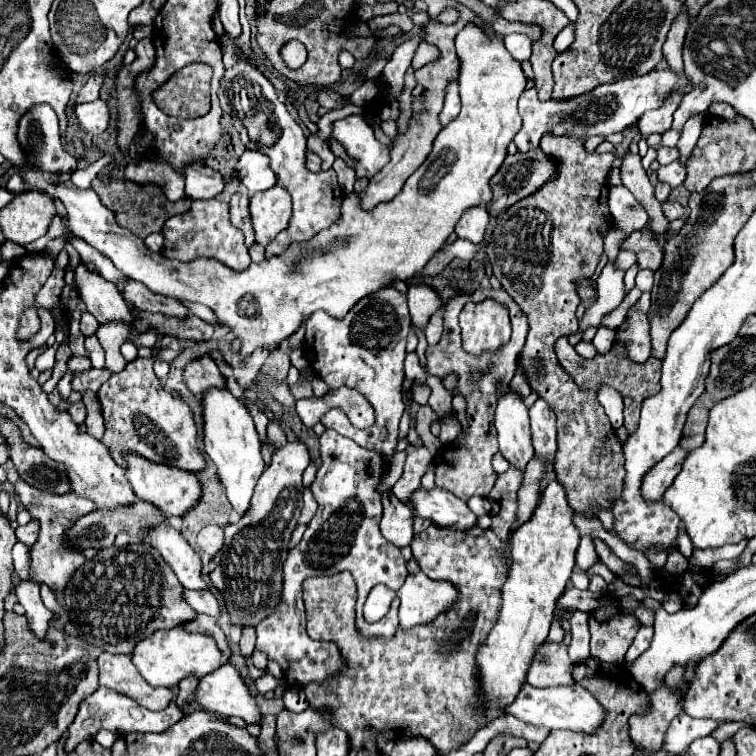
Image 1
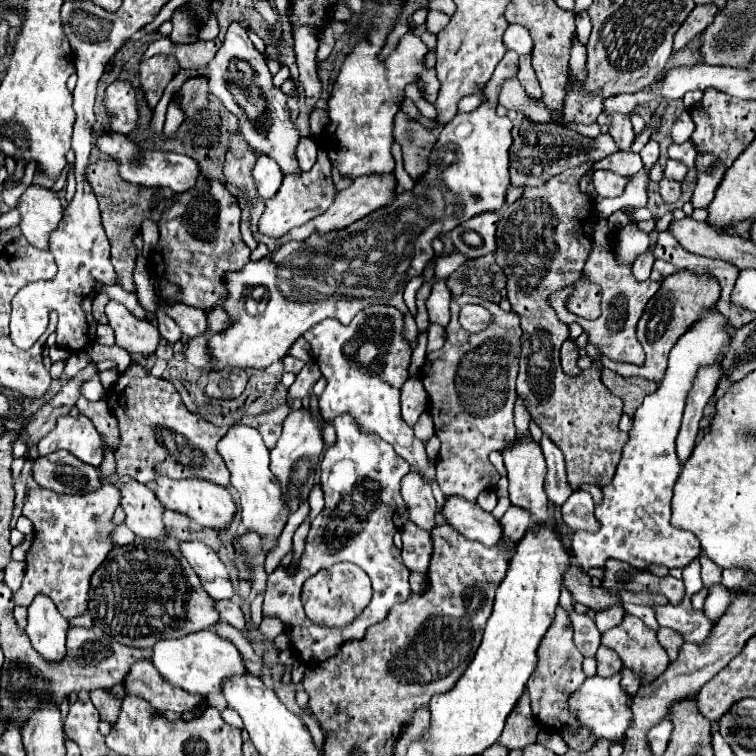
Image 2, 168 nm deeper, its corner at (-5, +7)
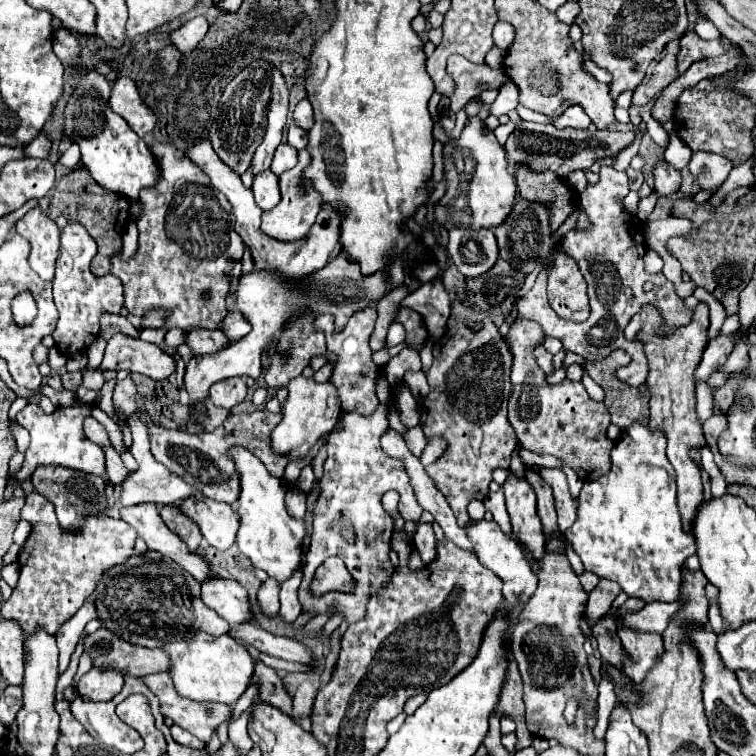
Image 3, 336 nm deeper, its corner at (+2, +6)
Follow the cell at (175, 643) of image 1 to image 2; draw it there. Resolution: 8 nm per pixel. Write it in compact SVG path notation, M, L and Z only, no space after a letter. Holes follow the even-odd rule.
M204 630L196 634L188 634L184 638L176 640L160 640L154 646L152 664L160 670L160 674L172 682L174 686L192 692L192 694L216 694L222 690L222 682L232 676L246 674L246 666L242 662L242 656L238 648L220 638L214 630Z

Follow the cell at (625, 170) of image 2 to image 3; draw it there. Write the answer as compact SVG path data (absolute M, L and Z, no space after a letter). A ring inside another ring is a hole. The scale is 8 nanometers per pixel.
M582 170L569 173L567 177L561 178L560 181L578 193L582 193L588 184L585 173Z

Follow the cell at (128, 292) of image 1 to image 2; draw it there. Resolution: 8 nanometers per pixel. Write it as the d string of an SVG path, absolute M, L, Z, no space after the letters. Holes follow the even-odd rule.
M160 302L160 308L170 318L176 320L182 334L186 334L188 338L196 338L196 336L206 334L208 322L206 322L204 310L196 310L196 308L190 308L190 306L164 306L164 302Z

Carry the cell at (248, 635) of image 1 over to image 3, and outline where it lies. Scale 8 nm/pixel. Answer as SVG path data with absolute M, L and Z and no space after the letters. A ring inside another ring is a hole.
M295 485L289 487L285 495L285 507L293 519L303 519L305 517L305 493Z

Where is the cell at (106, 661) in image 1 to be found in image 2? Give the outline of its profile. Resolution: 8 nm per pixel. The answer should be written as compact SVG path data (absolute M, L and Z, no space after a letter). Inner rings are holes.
M136 662L124 684L128 686L128 694L140 694L140 698L148 698L148 702L162 712L190 712L194 718L198 718L202 716L202 704L208 704L206 696L184 692L160 678L160 672L152 666L152 662Z

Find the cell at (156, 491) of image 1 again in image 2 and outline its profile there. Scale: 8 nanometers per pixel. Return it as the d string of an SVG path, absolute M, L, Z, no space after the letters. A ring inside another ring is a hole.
M158 478L156 480L156 496L160 502L174 512L186 514L190 520L194 520L202 528L212 528L212 530L228 530L230 522L238 510L236 500L232 498L230 490L224 486L216 486L212 482L202 482L198 478L190 480L172 480L172 478Z

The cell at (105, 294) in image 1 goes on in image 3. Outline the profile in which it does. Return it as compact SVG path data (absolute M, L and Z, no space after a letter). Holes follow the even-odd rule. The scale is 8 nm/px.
M119 331L107 341L101 369L125 369L149 375L153 379L167 379L175 371L175 359L155 343L145 343Z

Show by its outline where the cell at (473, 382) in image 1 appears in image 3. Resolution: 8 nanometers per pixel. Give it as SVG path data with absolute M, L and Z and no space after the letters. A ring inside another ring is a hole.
M453 301L447 331L433 349L433 365L427 371L427 381L431 389L429 389L429 395L421 399L419 425L423 427L423 433L427 439L443 437L447 441L447 449L443 451L443 455L435 463L427 465L425 471L449 501L449 507L453 509L459 527L465 527L469 521L469 515L467 515L469 501L471 499L483 501L487 497L491 471L495 467L509 469L511 453L517 445L517 437L513 435L513 427L507 419L507 397L511 391L509 373L511 373L511 351L507 341L499 333L497 325L487 317L487 313L477 311L473 307L465 307L461 301ZM457 315L461 315L461 319L457 319ZM477 323L481 325L481 329L473 331L473 325Z

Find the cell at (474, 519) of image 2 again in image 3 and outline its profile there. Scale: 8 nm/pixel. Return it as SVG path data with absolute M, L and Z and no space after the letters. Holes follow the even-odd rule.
M481 519L481 523L469 521L465 525L465 531L469 535L469 541L473 543L473 553L477 555L477 559L487 569L491 569L495 575L499 575L503 579L503 597L505 597L505 601L507 603L515 603L515 601L527 603L531 599L531 595L535 593L537 575L531 571L529 561L523 557L521 545L513 537L505 535L495 521L485 521L485 519Z

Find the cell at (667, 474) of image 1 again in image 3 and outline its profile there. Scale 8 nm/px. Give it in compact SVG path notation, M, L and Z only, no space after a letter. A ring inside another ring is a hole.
M719 335L711 339L703 351L701 363L695 369L695 381L709 381L709 377L727 361L729 353L733 351L733 341L727 335Z

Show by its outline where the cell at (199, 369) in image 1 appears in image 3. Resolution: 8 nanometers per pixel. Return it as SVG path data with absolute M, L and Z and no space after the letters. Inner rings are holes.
M233 377L233 379L225 379L225 381L215 383L209 391L209 399L213 401L215 407L233 409L237 403L241 403L245 399L245 393L247 393L245 381L239 377Z

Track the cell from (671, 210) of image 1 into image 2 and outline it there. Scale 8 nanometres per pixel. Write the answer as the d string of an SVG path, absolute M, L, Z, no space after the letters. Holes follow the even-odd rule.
M662 178L662 182L660 182L660 196L662 196L664 202L676 202L682 196L680 182L670 180L670 178Z

